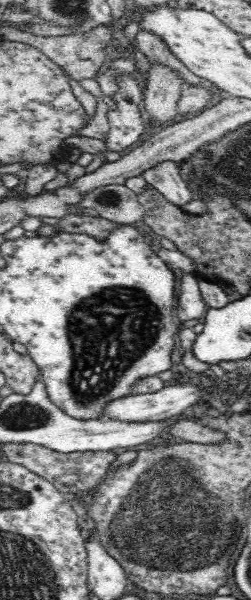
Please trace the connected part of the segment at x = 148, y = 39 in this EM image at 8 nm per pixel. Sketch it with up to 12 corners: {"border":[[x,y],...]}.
{"border":[[156,31],[136,33],[140,51],[182,73],[186,83],[212,85],[196,77]]}

